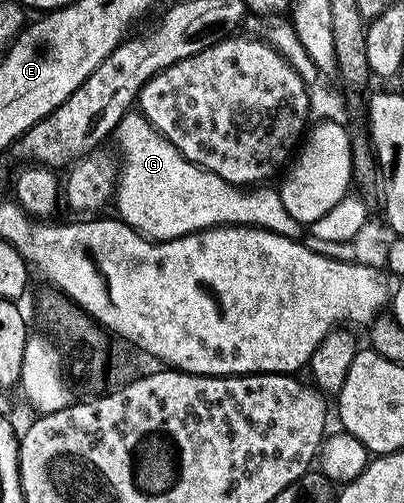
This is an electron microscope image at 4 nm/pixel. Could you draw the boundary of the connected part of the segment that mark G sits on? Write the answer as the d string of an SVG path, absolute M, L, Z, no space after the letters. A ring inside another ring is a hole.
M131 112L122 117L116 131L117 138L118 150L122 153L122 175L119 178L117 175L116 185L112 190L112 206L114 202L118 209L115 210L117 217L137 230L143 238L163 242L185 234L195 234L197 230L209 230L212 226L256 226L283 234L286 238L299 237L300 223L288 216L288 208L284 208L277 189L254 188L249 192L240 192L239 187L216 180L214 175L186 159L141 112Z

